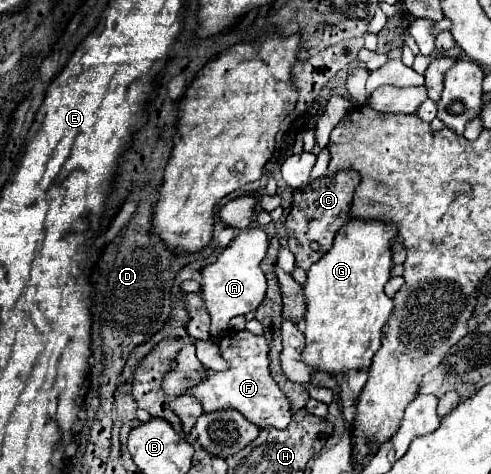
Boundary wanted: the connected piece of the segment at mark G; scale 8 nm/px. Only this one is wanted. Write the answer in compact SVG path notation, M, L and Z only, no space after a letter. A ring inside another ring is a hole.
M350 219L336 233L332 249L308 269L308 281L304 285L306 293L306 349L302 361L318 371L328 371L334 375L346 375L352 369L368 369L374 353L380 349L382 327L390 317L392 299L386 297L384 285L390 279L392 269L392 247L396 243L396 225L388 221L362 221Z

